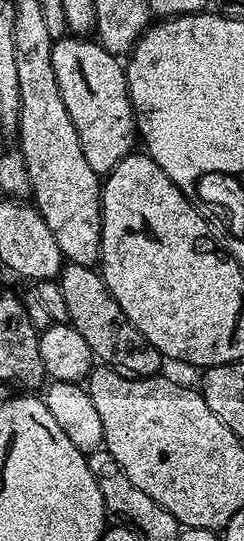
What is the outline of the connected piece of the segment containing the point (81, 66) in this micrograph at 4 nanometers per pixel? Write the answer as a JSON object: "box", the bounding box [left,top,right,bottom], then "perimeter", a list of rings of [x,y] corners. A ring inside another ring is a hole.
{"box":[51,35,137,175],"perimeter":[[[66,35],[51,46],[53,55],[53,75],[57,75],[57,87],[61,91],[61,99],[65,99],[65,111],[69,111],[69,119],[73,119],[73,127],[77,127],[77,139],[81,139],[81,152],[89,167],[100,175],[106,175],[133,152],[137,145],[135,128],[135,112],[129,99],[127,86],[127,70],[118,56],[99,44],[98,40],[88,39],[83,35]]]}

